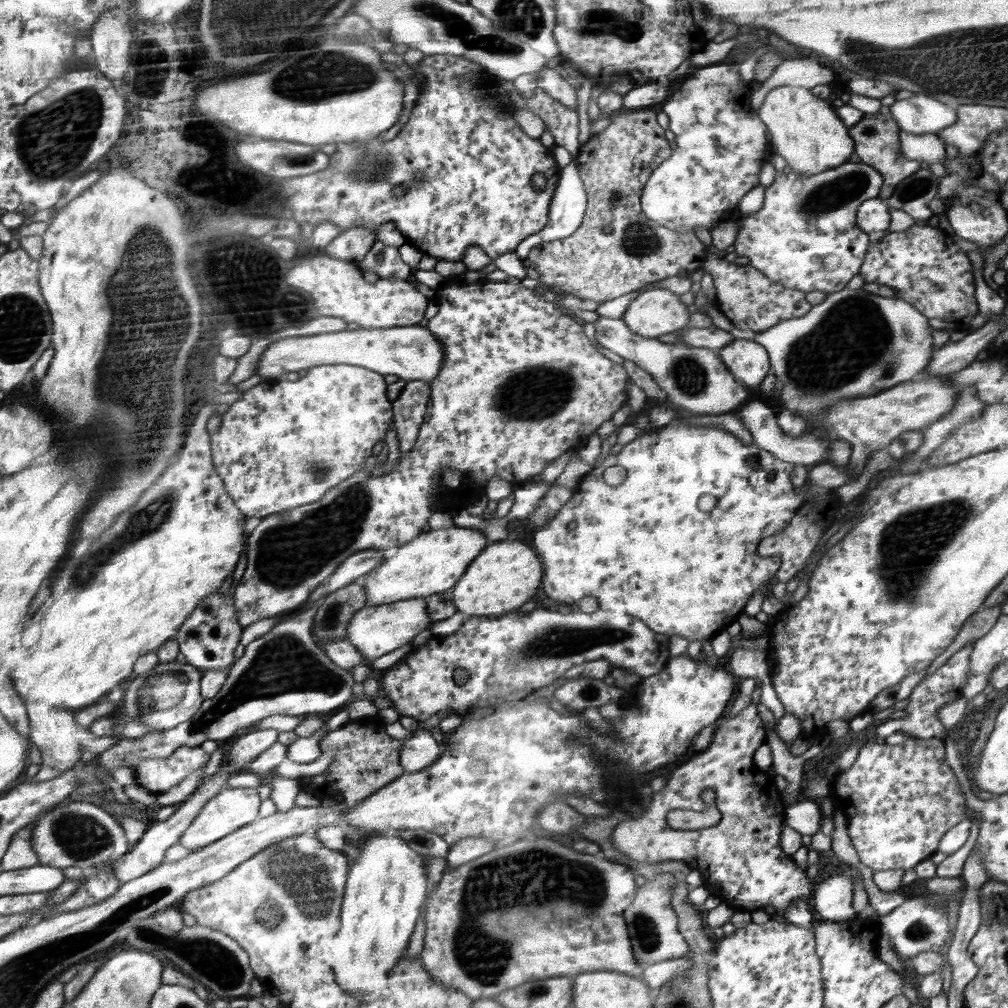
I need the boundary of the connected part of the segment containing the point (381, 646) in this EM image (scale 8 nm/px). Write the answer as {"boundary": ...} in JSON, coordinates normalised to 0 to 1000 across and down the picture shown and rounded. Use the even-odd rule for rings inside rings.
{"boundary":[[[411,592],[393,596],[387,600],[362,600],[347,614],[343,622],[343,633],[359,649],[362,659],[367,660],[373,653],[407,638],[407,635],[419,625],[427,623],[427,614],[423,603],[423,592]]]}

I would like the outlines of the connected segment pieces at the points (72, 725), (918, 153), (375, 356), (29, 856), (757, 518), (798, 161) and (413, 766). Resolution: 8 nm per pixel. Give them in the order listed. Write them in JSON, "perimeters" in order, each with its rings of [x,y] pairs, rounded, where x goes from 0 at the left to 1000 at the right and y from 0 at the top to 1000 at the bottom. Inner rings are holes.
{"perimeters":[[[[30,696],[27,698],[31,710],[32,728],[30,734],[40,743],[43,757],[40,766],[33,773],[24,777],[44,777],[55,774],[71,765],[76,756],[81,754],[84,745],[96,748],[105,747],[115,741],[123,732],[120,730],[97,730],[88,726],[85,720],[79,719],[75,706],[69,704],[52,704],[47,696]]],[[[893,132],[895,152],[907,160],[935,162],[938,159],[938,143],[931,132]]],[[[396,323],[387,326],[352,326],[310,333],[288,334],[271,339],[258,352],[254,373],[271,378],[285,370],[308,367],[318,362],[347,361],[380,372],[391,371],[402,378],[431,378],[438,368],[442,352],[439,340],[424,324]]],[[[34,814],[28,818],[12,835],[11,842],[8,843],[3,853],[4,864],[27,862],[42,857],[40,849],[36,847],[34,837],[32,837],[32,829],[34,829],[38,816],[38,814]]],[[[664,419],[655,425],[653,429],[637,430],[625,439],[619,441],[610,451],[603,451],[599,456],[580,471],[575,479],[567,484],[567,492],[558,505],[551,510],[551,513],[541,520],[538,526],[534,526],[530,532],[530,542],[536,546],[536,552],[540,550],[540,562],[544,562],[544,569],[540,569],[540,585],[546,593],[556,595],[556,597],[569,598],[577,595],[579,591],[589,591],[595,597],[595,603],[613,607],[613,609],[627,609],[643,617],[647,625],[663,631],[676,631],[683,636],[698,635],[706,633],[713,627],[720,627],[720,624],[730,613],[736,609],[740,597],[757,579],[767,579],[769,569],[776,562],[775,556],[770,553],[758,553],[752,549],[754,537],[759,534],[774,530],[785,520],[789,508],[796,503],[799,491],[794,494],[788,490],[788,484],[784,480],[784,470],[788,466],[788,460],[778,458],[769,451],[757,446],[755,443],[746,440],[738,440],[731,433],[704,423],[704,425],[694,425],[694,423],[685,423],[681,419]],[[750,452],[753,457],[752,463],[744,463],[742,454]],[[605,462],[617,462],[622,466],[621,475],[612,482],[605,482],[599,478],[597,469]],[[698,490],[706,491],[710,494],[707,506],[698,508],[692,504],[692,496]]],[[[773,85],[765,89],[754,105],[753,116],[765,130],[770,153],[776,155],[787,170],[809,174],[839,162],[848,150],[848,138],[841,135],[841,126],[823,107],[820,98],[812,97],[805,88]]],[[[413,724],[397,745],[400,767],[407,769],[427,761],[438,749],[438,745],[438,740],[425,724]]]]}

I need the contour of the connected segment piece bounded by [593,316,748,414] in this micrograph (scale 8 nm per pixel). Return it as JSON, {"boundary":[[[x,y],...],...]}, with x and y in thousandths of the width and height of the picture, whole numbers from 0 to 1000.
{"boundary":[[[592,313],[588,317],[591,338],[646,371],[669,403],[679,403],[690,411],[718,411],[735,405],[742,397],[740,385],[730,379],[729,372],[724,371],[724,365],[720,365],[712,347],[685,343],[679,339],[659,340],[635,333],[618,315]]]}

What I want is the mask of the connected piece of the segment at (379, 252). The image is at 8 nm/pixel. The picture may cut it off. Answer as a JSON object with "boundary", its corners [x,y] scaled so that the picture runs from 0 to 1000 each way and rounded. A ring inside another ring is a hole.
{"boundary":[[[373,238],[369,247],[357,260],[361,269],[371,270],[376,276],[407,276],[407,270],[411,270],[404,261],[401,261],[395,244],[383,244]]]}

